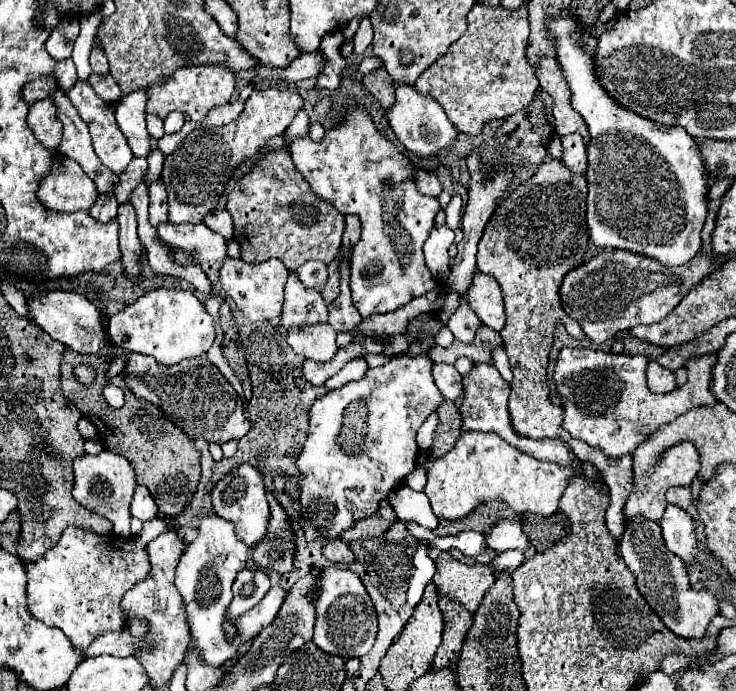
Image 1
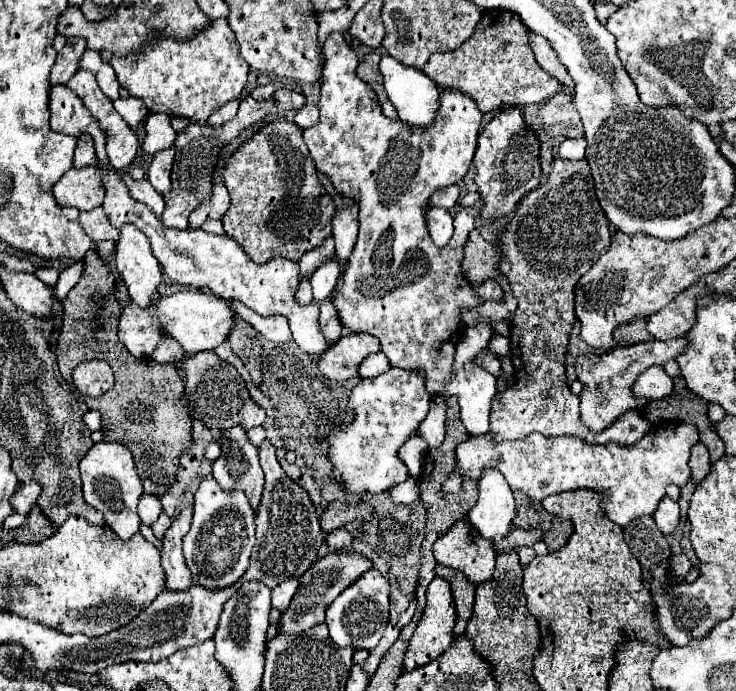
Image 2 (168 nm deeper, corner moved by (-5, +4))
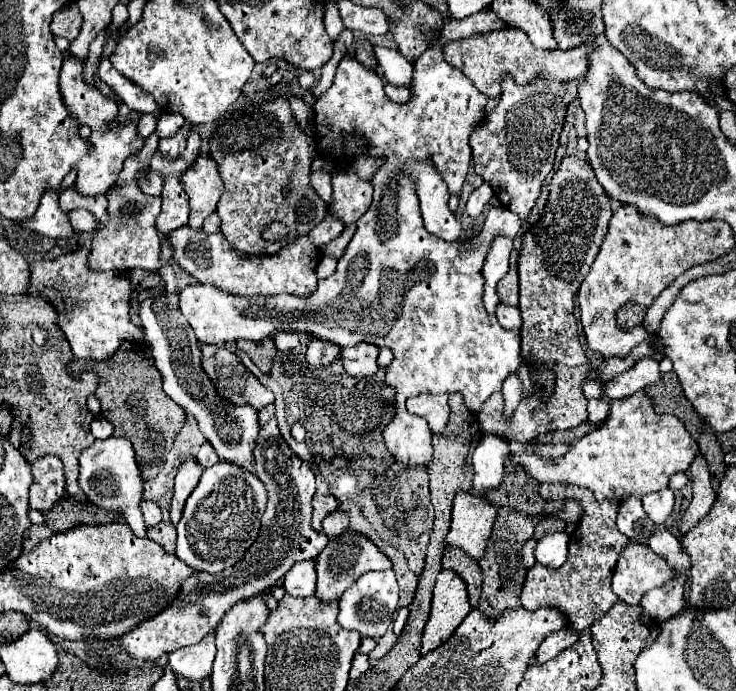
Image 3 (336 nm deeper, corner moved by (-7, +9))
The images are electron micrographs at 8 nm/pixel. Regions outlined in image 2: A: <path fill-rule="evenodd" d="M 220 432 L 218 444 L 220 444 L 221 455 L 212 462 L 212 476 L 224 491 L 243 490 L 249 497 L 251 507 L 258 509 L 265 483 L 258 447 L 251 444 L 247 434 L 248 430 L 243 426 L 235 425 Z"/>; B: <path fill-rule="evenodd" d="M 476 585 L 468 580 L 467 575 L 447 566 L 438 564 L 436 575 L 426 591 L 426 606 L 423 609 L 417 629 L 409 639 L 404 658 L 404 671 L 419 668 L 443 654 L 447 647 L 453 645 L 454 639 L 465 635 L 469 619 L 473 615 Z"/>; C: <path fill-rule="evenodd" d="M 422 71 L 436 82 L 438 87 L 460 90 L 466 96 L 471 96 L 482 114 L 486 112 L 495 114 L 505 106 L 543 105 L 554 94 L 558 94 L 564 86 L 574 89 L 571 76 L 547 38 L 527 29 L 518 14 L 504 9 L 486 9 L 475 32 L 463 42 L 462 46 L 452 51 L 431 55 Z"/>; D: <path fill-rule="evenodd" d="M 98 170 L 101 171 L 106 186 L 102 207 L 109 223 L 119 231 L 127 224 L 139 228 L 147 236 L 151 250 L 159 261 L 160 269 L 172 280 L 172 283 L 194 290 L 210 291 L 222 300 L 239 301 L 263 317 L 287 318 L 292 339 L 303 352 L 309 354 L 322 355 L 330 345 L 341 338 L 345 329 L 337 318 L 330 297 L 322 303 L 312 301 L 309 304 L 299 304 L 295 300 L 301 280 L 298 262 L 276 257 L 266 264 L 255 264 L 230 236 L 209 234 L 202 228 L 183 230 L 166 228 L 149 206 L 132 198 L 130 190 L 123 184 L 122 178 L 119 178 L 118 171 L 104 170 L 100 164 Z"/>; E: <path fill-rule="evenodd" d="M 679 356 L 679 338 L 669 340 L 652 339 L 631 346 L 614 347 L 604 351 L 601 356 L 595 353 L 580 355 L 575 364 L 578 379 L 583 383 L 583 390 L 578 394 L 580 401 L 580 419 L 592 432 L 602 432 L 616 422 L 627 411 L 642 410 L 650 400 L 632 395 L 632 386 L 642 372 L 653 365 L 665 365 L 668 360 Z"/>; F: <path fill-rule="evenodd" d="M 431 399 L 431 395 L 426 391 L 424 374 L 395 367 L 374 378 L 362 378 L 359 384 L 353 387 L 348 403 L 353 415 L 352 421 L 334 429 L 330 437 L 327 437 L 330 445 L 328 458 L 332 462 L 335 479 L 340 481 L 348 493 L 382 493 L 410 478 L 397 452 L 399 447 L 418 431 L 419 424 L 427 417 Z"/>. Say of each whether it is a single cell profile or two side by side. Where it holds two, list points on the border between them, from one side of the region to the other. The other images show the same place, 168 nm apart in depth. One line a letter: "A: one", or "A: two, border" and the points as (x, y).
A: one
B: two, border (436, 575), (442, 576), (450, 585), (456, 612), (453, 626), (453, 635), (455, 637)
C: two, border (530, 31), (527, 34), (527, 44), (534, 59), (563, 86)
D: two, border (320, 303), (317, 318), (318, 326), (330, 344)
E: one
F: one

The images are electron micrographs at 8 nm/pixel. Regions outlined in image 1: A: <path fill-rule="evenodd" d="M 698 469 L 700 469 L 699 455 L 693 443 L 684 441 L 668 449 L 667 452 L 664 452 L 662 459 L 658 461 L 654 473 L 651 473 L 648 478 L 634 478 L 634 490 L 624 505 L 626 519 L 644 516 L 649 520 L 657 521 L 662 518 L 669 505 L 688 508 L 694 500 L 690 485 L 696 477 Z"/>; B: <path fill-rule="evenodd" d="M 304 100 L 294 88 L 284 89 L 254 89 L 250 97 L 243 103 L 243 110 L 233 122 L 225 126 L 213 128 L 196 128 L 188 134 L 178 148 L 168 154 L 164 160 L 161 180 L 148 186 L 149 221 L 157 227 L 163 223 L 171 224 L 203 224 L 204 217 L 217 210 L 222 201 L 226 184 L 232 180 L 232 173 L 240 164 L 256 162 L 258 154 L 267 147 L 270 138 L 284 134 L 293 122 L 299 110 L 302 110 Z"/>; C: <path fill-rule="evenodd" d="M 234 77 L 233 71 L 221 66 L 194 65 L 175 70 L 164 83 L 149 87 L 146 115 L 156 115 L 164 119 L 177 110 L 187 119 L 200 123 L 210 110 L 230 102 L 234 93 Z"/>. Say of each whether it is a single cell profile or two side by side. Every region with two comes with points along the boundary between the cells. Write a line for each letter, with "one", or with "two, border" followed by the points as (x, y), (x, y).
A: two, border (689, 486), (678, 485), (671, 487), (665, 493), (668, 505)
B: two, border (161, 179), (166, 193), (169, 222)
C: one

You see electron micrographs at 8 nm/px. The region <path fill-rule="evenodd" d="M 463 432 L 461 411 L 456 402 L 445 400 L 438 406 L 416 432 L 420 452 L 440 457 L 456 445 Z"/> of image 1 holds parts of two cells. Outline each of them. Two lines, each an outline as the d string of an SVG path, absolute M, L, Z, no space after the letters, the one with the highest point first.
M444 399L436 412L438 412L439 422L434 432L432 447L428 453L434 457L440 457L456 445L463 428L460 407L456 402Z
M434 410L434 412L432 412L432 414L428 416L428 418L426 418L424 424L422 424L420 428L418 428L418 432L416 432L416 444L418 444L418 448L421 453L428 452L432 447L431 445L434 439L433 436L438 422L438 412Z

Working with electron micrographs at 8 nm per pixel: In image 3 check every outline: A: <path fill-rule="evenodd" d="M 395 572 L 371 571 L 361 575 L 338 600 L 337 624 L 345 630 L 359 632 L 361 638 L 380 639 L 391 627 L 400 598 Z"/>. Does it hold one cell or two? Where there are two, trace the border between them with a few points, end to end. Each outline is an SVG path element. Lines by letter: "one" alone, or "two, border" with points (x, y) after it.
A: one

